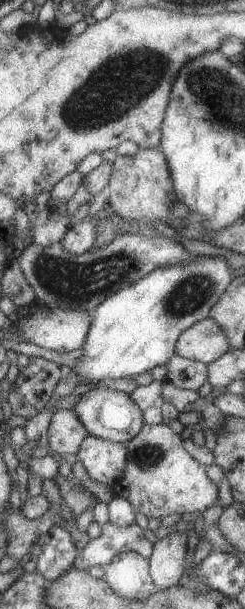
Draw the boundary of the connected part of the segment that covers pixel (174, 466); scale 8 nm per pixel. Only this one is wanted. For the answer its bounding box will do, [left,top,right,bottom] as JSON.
[110,423,218,518]

